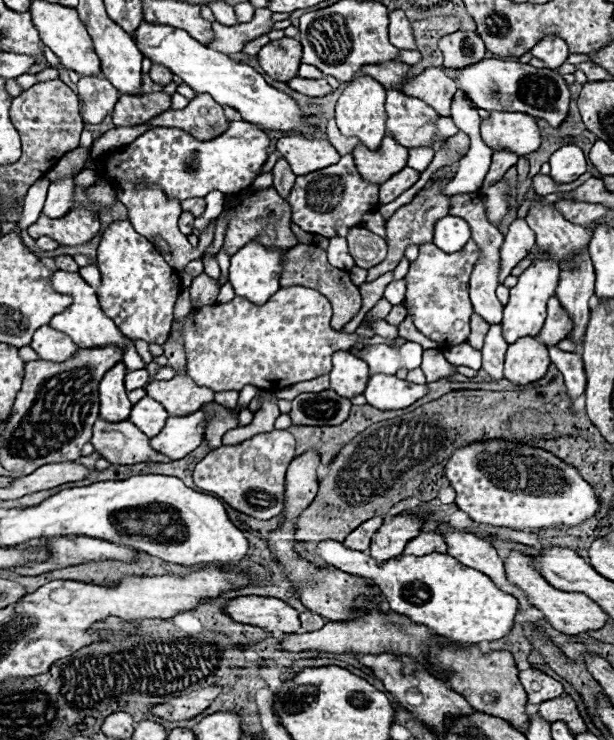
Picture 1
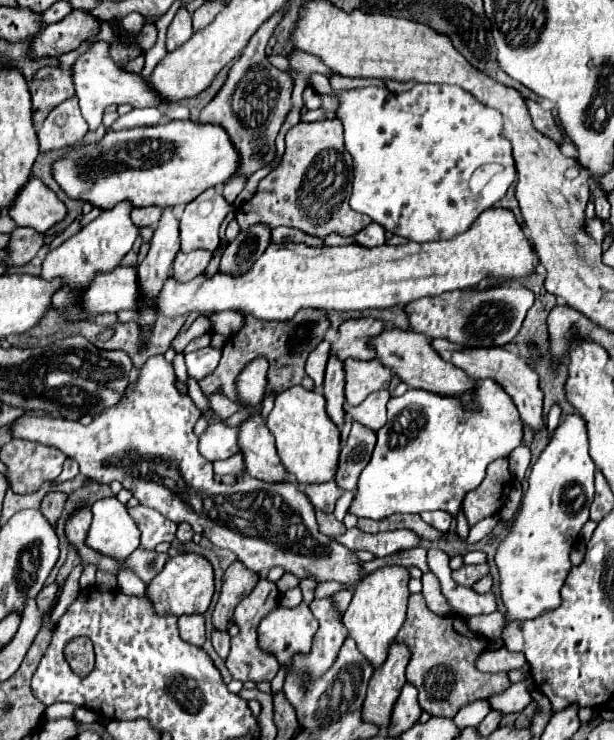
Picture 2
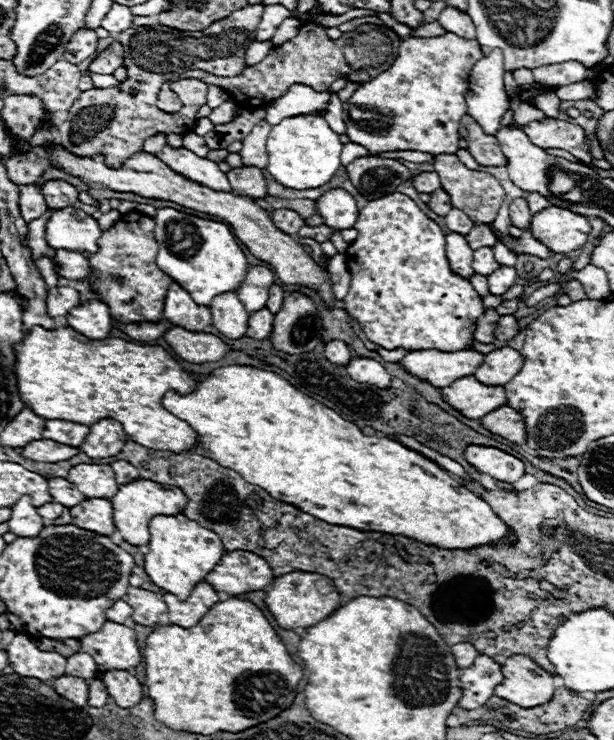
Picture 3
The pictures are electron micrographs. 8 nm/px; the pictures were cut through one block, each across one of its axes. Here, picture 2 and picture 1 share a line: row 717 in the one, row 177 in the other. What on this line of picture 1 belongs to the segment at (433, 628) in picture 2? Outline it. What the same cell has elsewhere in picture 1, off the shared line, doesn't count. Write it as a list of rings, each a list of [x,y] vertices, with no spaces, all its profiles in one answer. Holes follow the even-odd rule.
[[[450,174],[450,176],[446,176],[446,178],[430,180],[430,182],[414,196],[414,200],[412,200],[410,204],[398,208],[398,210],[394,212],[394,216],[386,220],[388,256],[386,256],[384,262],[380,262],[378,266],[374,266],[374,268],[368,270],[368,282],[376,280],[376,278],[382,276],[384,272],[394,270],[394,268],[398,266],[398,262],[404,258],[404,250],[406,250],[408,246],[412,246],[412,244],[414,244],[414,246],[420,246],[420,244],[424,244],[424,242],[432,242],[436,222],[438,222],[440,218],[448,216],[448,210],[450,210],[450,196],[442,194],[442,188],[444,188],[452,178],[454,178],[454,174]]]

